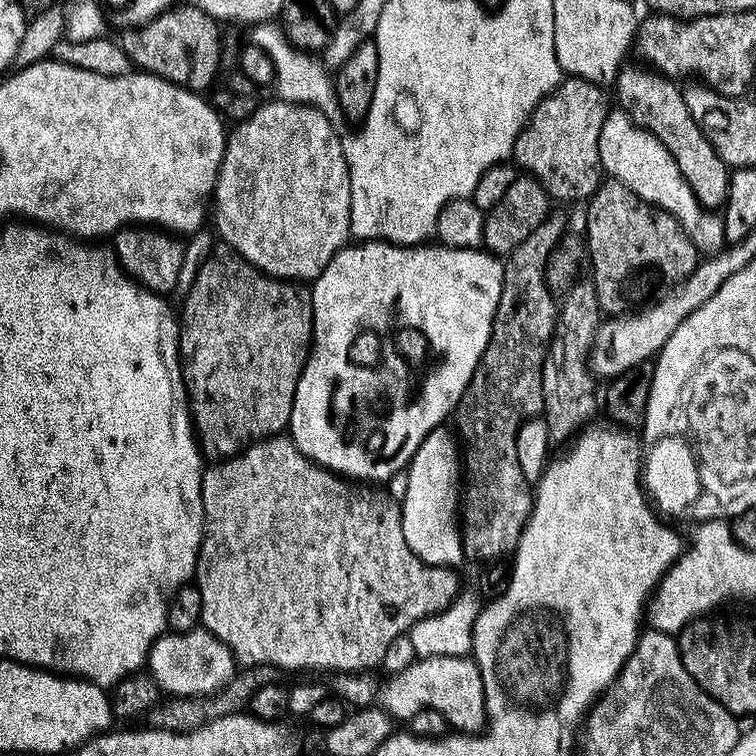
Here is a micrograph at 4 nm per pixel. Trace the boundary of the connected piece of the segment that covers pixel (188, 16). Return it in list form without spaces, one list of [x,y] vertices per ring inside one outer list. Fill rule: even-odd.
[[[173,6],[150,22],[127,29],[118,43],[139,71],[150,76],[161,76],[179,88],[200,94],[213,87],[217,79],[216,71],[222,68],[220,28],[221,25],[202,10],[191,6]]]

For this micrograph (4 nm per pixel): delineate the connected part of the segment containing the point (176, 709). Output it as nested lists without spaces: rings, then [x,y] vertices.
[[[254,664],[244,666],[237,671],[226,686],[214,690],[210,694],[198,694],[197,696],[168,696],[156,703],[146,713],[146,724],[149,728],[161,728],[170,732],[193,732],[206,722],[215,722],[218,718],[241,715],[249,707],[251,699],[258,690],[264,686],[270,686],[281,679],[281,669],[269,664]]]

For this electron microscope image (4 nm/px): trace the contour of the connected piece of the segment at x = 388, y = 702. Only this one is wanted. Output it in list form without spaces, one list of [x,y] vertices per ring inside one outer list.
[[[426,656],[418,658],[406,670],[383,681],[378,704],[393,721],[407,722],[423,708],[433,708],[460,734],[476,734],[485,727],[484,687],[476,661],[468,656]]]

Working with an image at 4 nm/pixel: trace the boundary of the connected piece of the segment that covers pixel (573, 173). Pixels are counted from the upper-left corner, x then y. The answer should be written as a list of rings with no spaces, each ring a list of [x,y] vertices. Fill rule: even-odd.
[[[576,76],[561,79],[555,90],[536,105],[520,129],[511,159],[517,169],[533,176],[553,201],[587,202],[600,189],[605,171],[598,158],[598,134],[602,134],[602,122],[606,122],[610,111],[604,92],[601,85]]]

